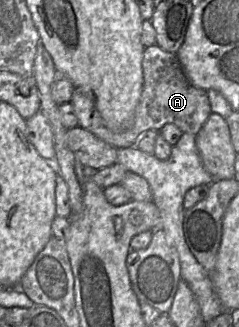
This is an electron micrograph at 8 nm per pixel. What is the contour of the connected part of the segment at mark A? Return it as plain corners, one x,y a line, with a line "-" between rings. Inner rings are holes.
157,44
145,47
142,66
143,90
129,129
123,132
110,130
93,101
75,88
70,103
78,118
78,126
90,131
115,148
135,146
141,133
150,129
159,131
167,123
176,125
183,133
196,135
212,113
207,91
192,85
177,55
163,50

